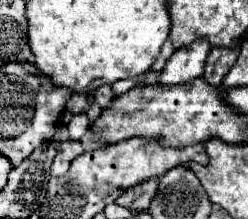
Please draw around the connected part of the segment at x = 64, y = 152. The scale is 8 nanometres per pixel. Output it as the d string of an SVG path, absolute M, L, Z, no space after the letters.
M58 140L54 142L54 146L58 146L58 154L52 162L50 176L62 176L68 172L72 160L84 152L84 148L80 142L70 142L70 140Z

